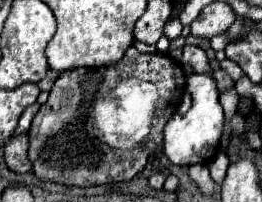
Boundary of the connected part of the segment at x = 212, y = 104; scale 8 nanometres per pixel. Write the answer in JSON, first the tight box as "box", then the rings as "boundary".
{"box":[163,75,223,165],"boundary":[[[189,75],[187,93],[193,97],[193,105],[185,115],[175,113],[163,131],[163,153],[175,165],[197,165],[209,163],[219,147],[221,131],[223,131],[223,107],[219,103],[219,91],[211,77],[207,75]]]}

